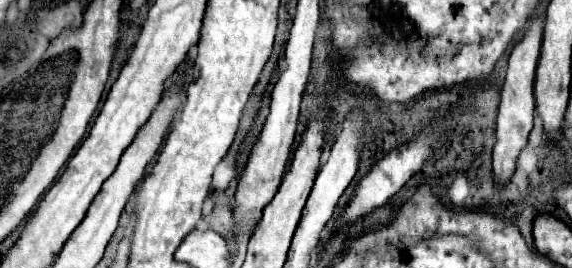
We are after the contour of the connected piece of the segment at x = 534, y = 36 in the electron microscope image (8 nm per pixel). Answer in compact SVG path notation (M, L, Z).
M537 18L531 22L525 38L513 48L509 56L509 68L507 68L505 84L501 88L501 104L497 116L497 144L493 148L493 172L499 182L507 182L513 176L517 156L525 148L527 136L533 128L533 108L535 108L533 80L535 80L535 68L541 50L541 38L543 38L543 22Z

